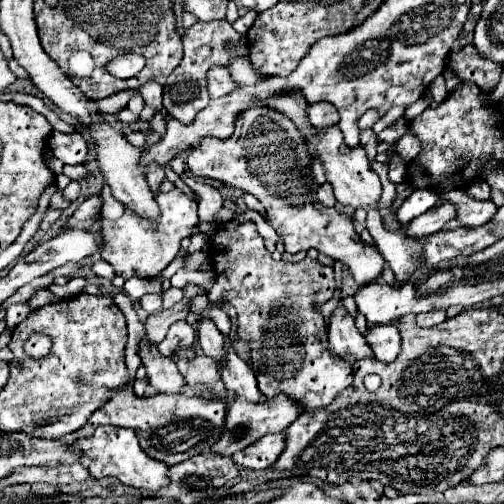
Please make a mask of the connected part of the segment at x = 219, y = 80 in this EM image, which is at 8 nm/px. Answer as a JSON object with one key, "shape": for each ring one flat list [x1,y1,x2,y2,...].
{"shape":[[213,65,211,71,207,71,207,89,211,99,219,99,235,89,235,83,231,83,231,75,225,67]]}

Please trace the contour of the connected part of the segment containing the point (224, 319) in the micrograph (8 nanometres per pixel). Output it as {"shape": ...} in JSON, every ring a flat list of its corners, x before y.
{"shape":[[211,305,211,311,207,311,207,315,211,315,211,319,213,319,215,325,219,327,219,331,223,331,225,335,229,333,229,329,231,329,229,315,227,315,219,305]]}

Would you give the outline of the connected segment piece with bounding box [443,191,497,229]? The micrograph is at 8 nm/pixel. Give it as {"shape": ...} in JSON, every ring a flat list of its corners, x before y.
{"shape":[[447,191,447,193,443,193,443,197,447,197,451,203,457,203,457,207,461,207,461,211,457,211,455,219,465,229,475,229,475,227,487,223,487,219,491,219,491,215,497,209,497,205,493,201,477,201,477,199,469,197,465,191]]}

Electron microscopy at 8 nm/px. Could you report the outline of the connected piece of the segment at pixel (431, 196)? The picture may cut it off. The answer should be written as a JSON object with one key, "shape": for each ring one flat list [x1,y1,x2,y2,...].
{"shape":[[413,191,411,197,407,197,407,199,399,205,399,209,395,211,397,221,399,221,401,225,407,225,413,217,419,217,419,215,423,215,425,211,429,211,431,207,435,207,437,199,439,199,439,195,437,195,435,191]]}

